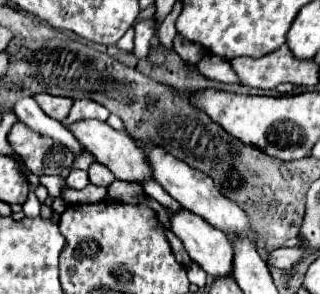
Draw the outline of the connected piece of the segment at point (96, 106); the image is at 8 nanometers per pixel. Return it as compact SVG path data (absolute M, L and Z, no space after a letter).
M76 99L72 105L70 115L62 121L64 125L80 121L80 119L98 119L98 121L106 121L110 115L110 111L106 107L100 107L100 103L92 103L92 99Z

